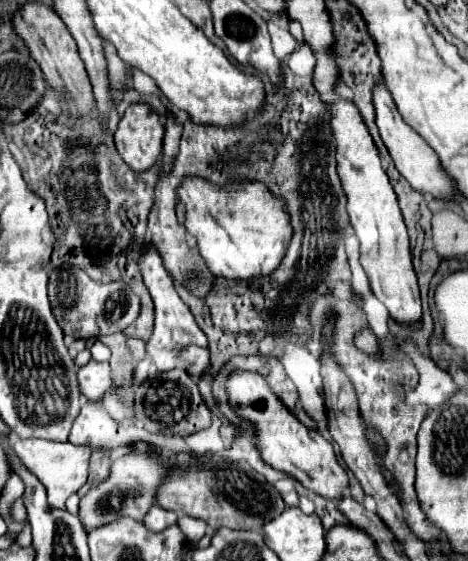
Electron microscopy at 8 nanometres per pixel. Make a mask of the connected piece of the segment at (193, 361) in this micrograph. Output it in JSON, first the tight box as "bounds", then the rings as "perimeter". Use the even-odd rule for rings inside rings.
{"bounds":[181,345,211,379],"perimeter":[[[189,345],[189,347],[183,351],[181,361],[183,361],[185,369],[189,371],[189,375],[195,377],[195,379],[203,377],[203,373],[211,367],[209,349],[205,349],[205,347],[197,347],[197,345]]]}

